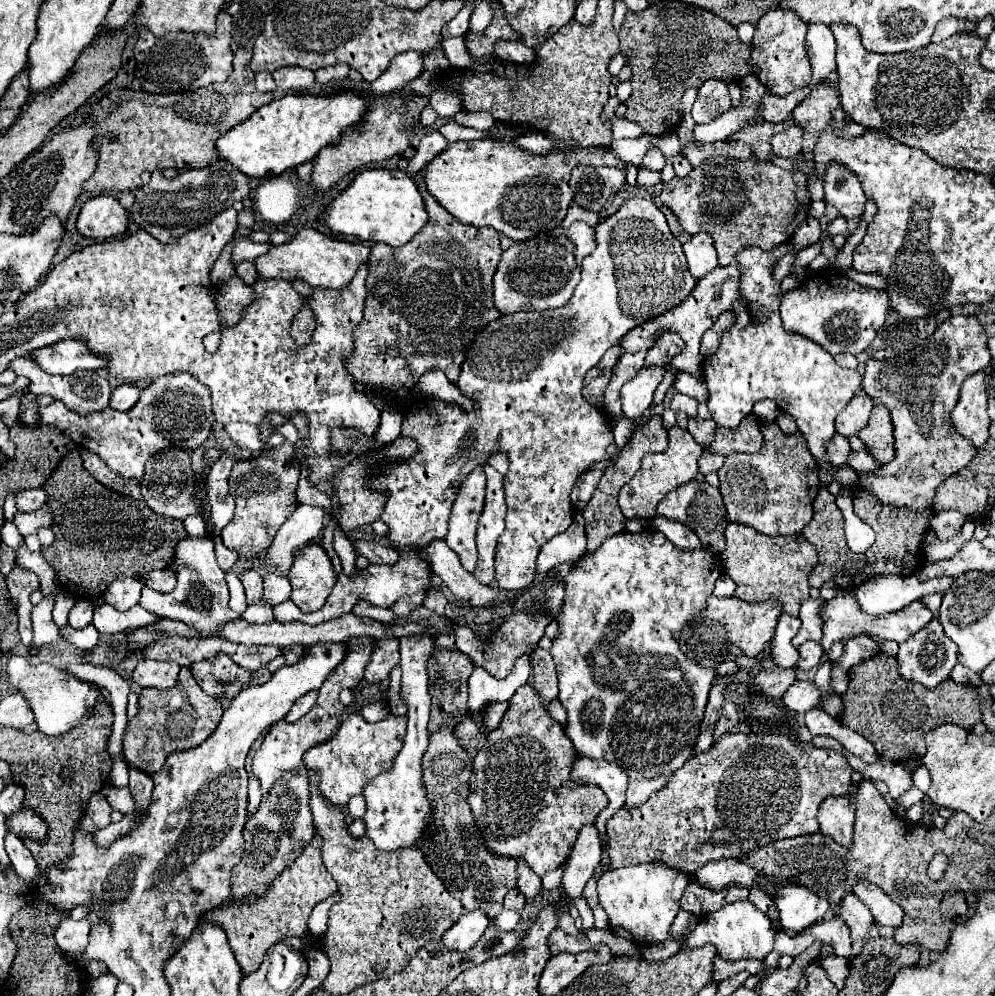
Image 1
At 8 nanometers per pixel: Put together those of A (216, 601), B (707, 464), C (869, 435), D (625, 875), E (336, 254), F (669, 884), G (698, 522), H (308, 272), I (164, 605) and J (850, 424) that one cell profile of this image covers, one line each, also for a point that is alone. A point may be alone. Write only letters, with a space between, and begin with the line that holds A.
A I
B
C
D F
E H
G
J

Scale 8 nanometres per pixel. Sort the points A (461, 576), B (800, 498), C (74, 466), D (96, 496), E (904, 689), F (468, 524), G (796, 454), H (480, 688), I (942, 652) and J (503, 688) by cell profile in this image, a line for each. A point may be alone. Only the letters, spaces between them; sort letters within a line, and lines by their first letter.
A
B G
C D
E
F
H J
I

